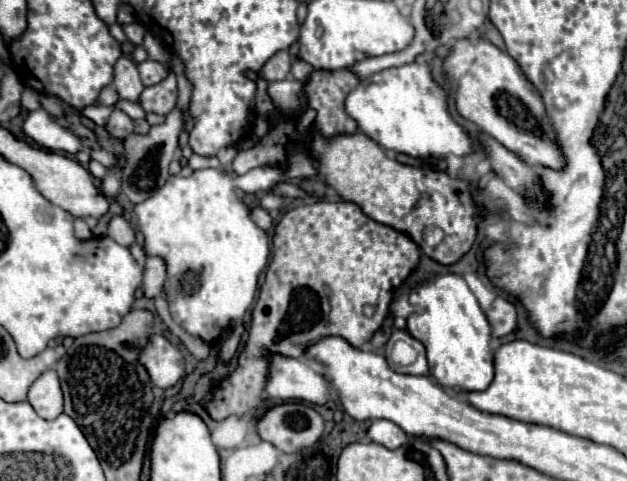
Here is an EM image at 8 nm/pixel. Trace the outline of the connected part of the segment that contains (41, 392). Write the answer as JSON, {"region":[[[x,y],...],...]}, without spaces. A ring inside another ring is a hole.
{"region":[[[53,369],[43,371],[29,387],[29,403],[43,419],[55,419],[63,413],[63,395],[57,373]]]}

